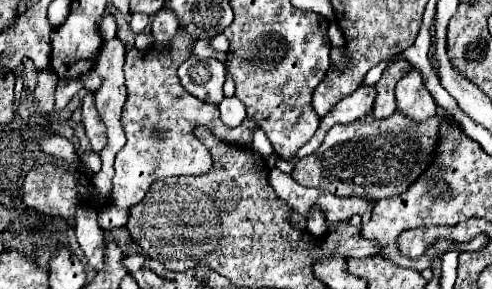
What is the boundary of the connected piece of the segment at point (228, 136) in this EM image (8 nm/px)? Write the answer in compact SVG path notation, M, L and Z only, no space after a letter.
M179 28L163 50L157 50L155 46L147 50L131 48L125 54L125 86L129 98L125 102L121 122L127 144L115 158L113 204L117 208L131 208L133 204L139 204L155 180L169 176L199 176L211 168L209 150L193 136L193 128L199 124L205 124L215 136L231 144L253 142L253 130L257 128L253 120L243 120L239 128L227 128L221 122L217 104L207 104L191 96L179 84L177 68L193 54L195 40L197 38Z

